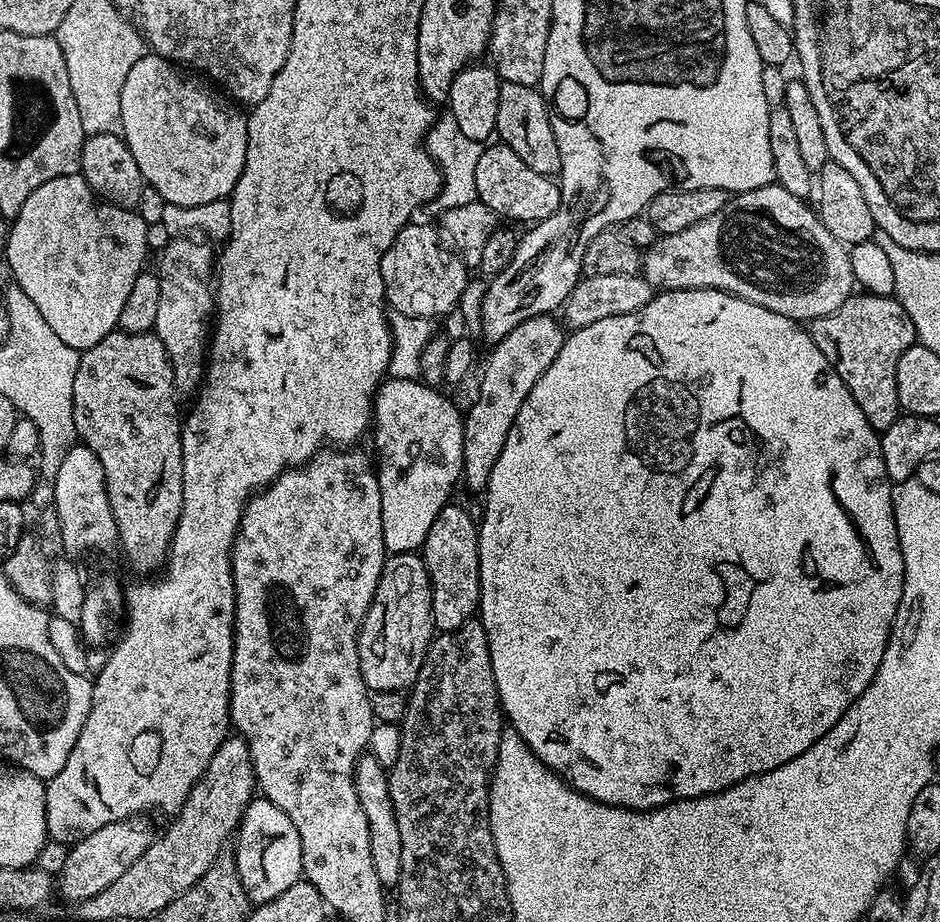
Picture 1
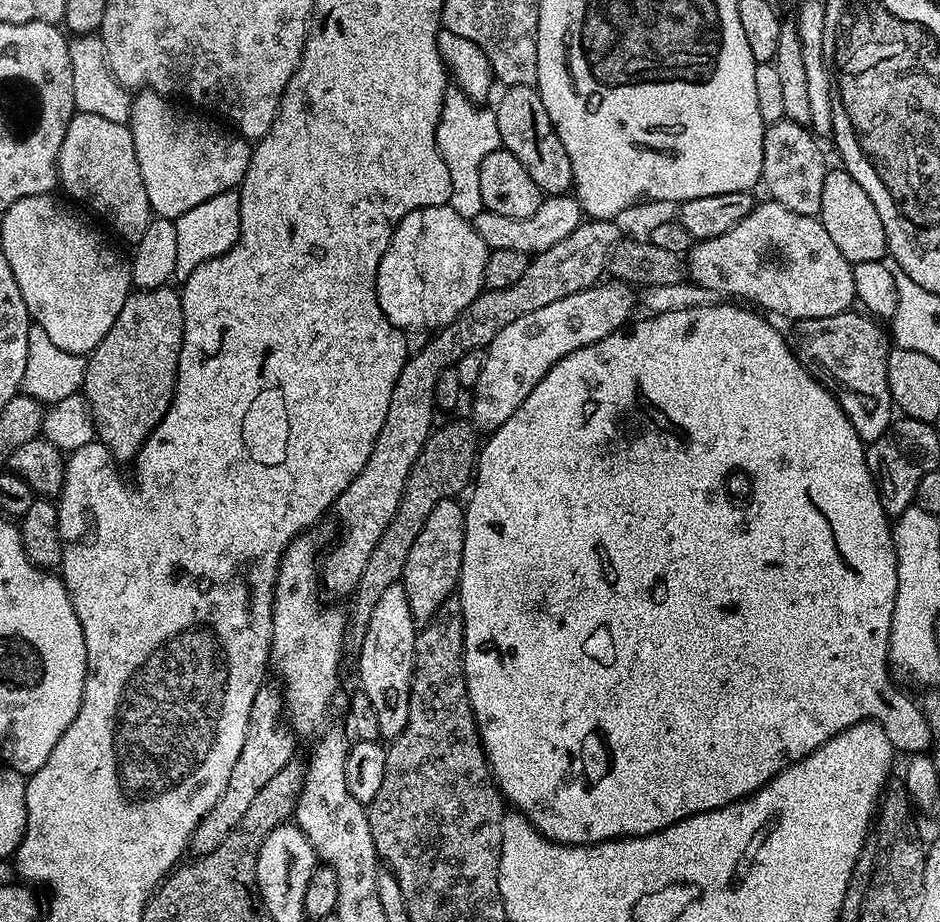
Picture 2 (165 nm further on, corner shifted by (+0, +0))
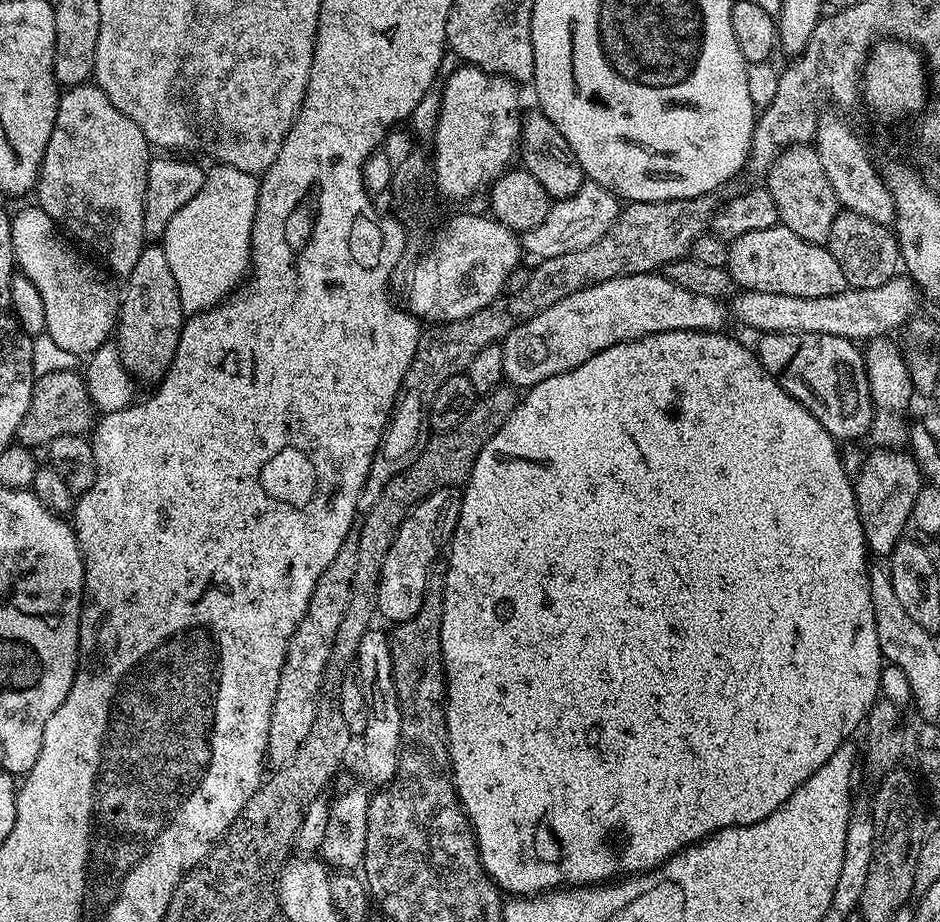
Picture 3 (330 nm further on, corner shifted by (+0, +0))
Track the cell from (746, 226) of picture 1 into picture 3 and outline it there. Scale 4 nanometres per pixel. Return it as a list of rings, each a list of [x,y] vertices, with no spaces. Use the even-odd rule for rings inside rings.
[[[782,223],[766,230],[750,230],[750,234],[742,234],[738,239],[731,241],[728,245],[726,267],[732,275],[733,281],[744,290],[790,294],[794,298],[822,298],[843,292],[846,287],[842,266],[838,266],[838,262],[834,262],[834,254],[829,252],[823,244],[811,244],[798,238],[798,234],[794,234],[794,230],[790,230]]]

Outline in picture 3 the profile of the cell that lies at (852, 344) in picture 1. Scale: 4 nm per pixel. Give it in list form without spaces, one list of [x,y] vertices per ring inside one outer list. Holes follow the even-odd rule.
[[[766,332],[759,337],[760,340],[757,344],[754,344],[754,351],[757,356],[760,357],[760,365],[767,370],[775,378],[780,381],[780,385],[786,390],[786,394],[790,394],[798,401],[802,406],[806,406],[806,410],[810,410],[814,414],[814,418],[818,418],[818,422],[822,422],[824,429],[833,436],[837,442],[844,442],[844,440],[856,440],[859,436],[862,438],[867,437],[871,430],[872,424],[872,411],[873,403],[871,400],[871,390],[868,385],[867,370],[865,368],[864,355],[858,347],[857,341],[847,340],[842,338],[838,334],[790,334],[789,332]]]

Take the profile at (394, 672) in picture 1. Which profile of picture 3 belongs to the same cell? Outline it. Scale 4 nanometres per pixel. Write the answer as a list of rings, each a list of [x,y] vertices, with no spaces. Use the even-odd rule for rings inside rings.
[[[370,630],[356,651],[355,667],[360,673],[360,685],[366,694],[368,721],[362,737],[364,743],[364,776],[367,783],[387,786],[396,777],[402,742],[402,714],[392,673],[392,641],[389,633]]]

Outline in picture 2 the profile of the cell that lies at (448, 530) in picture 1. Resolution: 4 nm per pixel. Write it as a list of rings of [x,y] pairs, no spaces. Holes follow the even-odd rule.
[[[456,498],[438,502],[438,506],[430,510],[418,538],[414,538],[414,546],[410,546],[410,558],[406,558],[402,583],[406,602],[410,602],[410,614],[418,626],[430,623],[438,606],[457,591],[464,545],[465,505],[460,502]]]

